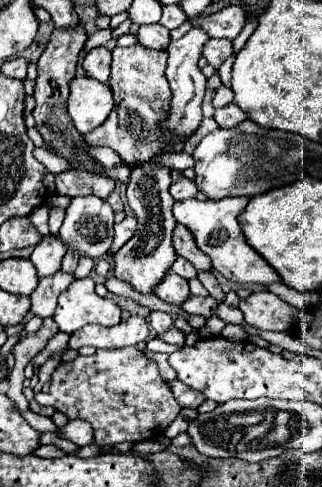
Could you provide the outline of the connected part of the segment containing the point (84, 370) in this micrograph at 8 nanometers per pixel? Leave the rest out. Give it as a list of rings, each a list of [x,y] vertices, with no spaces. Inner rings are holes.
[[[121,347],[121,349],[97,349],[95,355],[85,357],[77,355],[71,361],[63,361],[51,373],[51,387],[47,393],[35,393],[35,401],[39,405],[51,405],[61,411],[67,419],[83,419],[89,421],[95,431],[95,443],[101,447],[111,447],[123,441],[149,441],[155,435],[163,433],[169,423],[181,411],[181,405],[175,401],[169,385],[161,379],[157,363],[149,359],[137,347]]]

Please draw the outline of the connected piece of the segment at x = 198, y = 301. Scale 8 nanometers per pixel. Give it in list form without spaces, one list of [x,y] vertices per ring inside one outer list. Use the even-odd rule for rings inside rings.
[[[191,295],[191,299],[187,299],[187,301],[181,305],[181,309],[187,311],[189,315],[201,315],[201,317],[209,319],[209,317],[215,315],[217,305],[219,305],[219,303],[217,303],[215,299],[211,299],[211,297],[195,297],[195,295]]]

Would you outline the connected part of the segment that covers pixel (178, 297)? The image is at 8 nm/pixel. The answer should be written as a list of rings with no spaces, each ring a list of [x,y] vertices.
[[[173,271],[165,273],[165,277],[157,283],[153,293],[159,299],[163,299],[167,303],[173,303],[173,305],[181,305],[191,295],[187,281],[183,277],[179,277],[179,275],[175,275]]]

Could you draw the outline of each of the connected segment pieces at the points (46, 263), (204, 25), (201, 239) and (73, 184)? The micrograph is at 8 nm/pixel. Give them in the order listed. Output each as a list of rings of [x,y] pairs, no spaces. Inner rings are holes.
[[[55,235],[43,237],[31,253],[31,261],[37,267],[39,277],[47,277],[47,275],[53,275],[55,271],[59,271],[65,251],[67,251],[67,247],[59,237],[55,237]]]
[[[225,5],[221,11],[215,11],[211,15],[191,19],[195,27],[201,27],[209,39],[229,39],[233,41],[241,29],[245,27],[245,11],[239,5]]]
[[[223,197],[219,201],[199,201],[199,199],[185,199],[185,201],[175,201],[173,205],[173,217],[177,223],[185,225],[193,237],[197,247],[207,253],[213,261],[213,269],[219,271],[223,277],[227,277],[229,281],[235,283],[273,283],[279,281],[277,271],[259,255],[255,253],[247,241],[245,235],[239,227],[237,217],[243,213],[243,209],[247,207],[247,197]]]
[[[73,169],[67,173],[61,173],[55,177],[57,193],[69,195],[69,197],[83,197],[83,195],[97,195],[101,199],[107,199],[107,195],[113,191],[115,181],[109,177],[95,175],[91,171]]]

